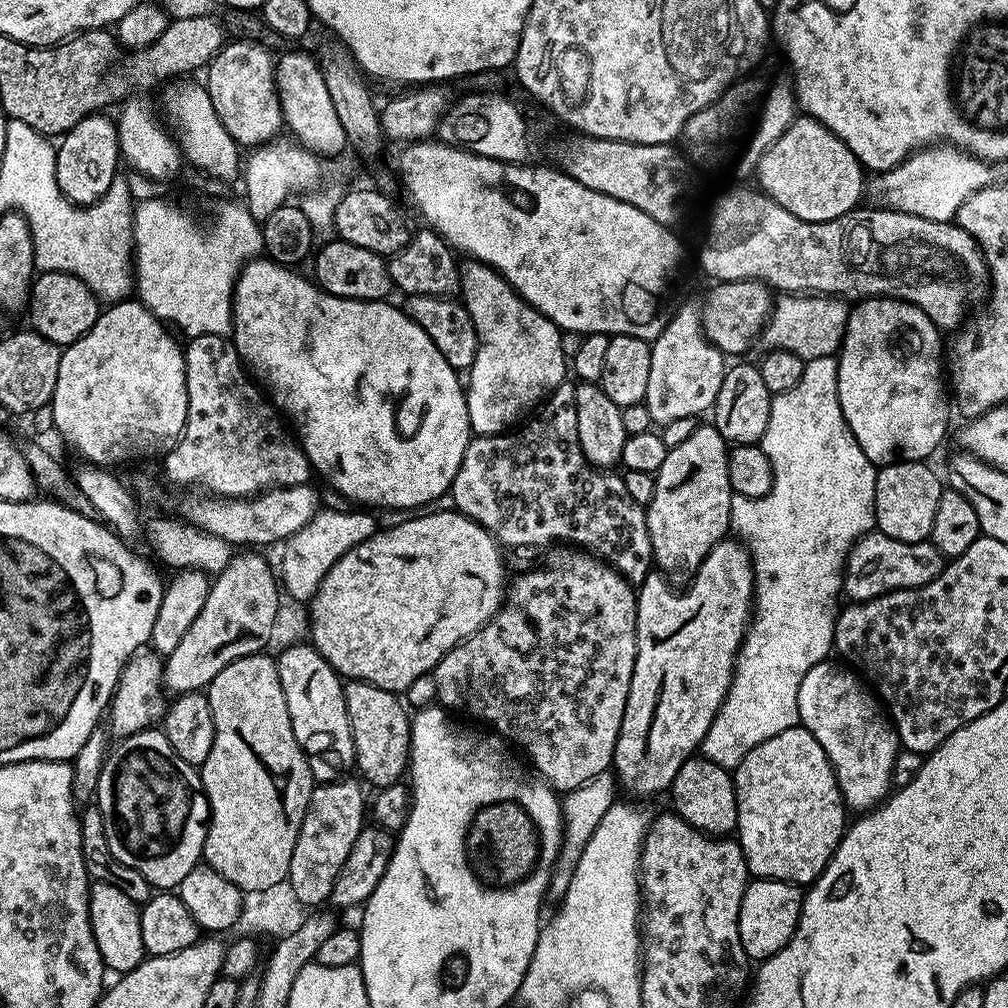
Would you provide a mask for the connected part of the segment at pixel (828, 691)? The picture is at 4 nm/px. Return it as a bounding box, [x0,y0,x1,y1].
[798,663,902,814]

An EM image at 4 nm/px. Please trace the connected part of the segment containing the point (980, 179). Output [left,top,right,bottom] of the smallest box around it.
[866,146,994,222]

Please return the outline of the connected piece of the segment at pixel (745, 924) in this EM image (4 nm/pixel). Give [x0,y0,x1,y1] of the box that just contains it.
[738,879,804,962]

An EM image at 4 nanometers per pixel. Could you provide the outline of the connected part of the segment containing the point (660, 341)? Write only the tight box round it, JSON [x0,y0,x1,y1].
[643,303,726,426]

